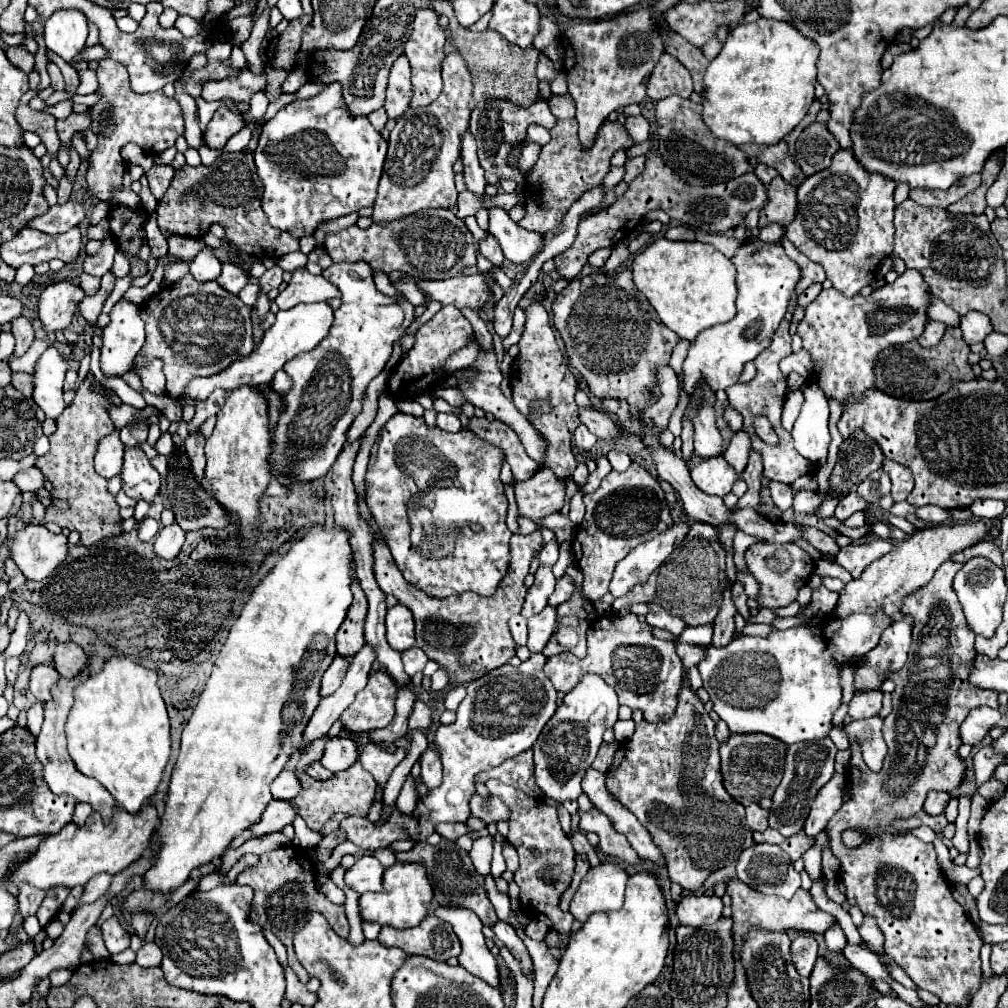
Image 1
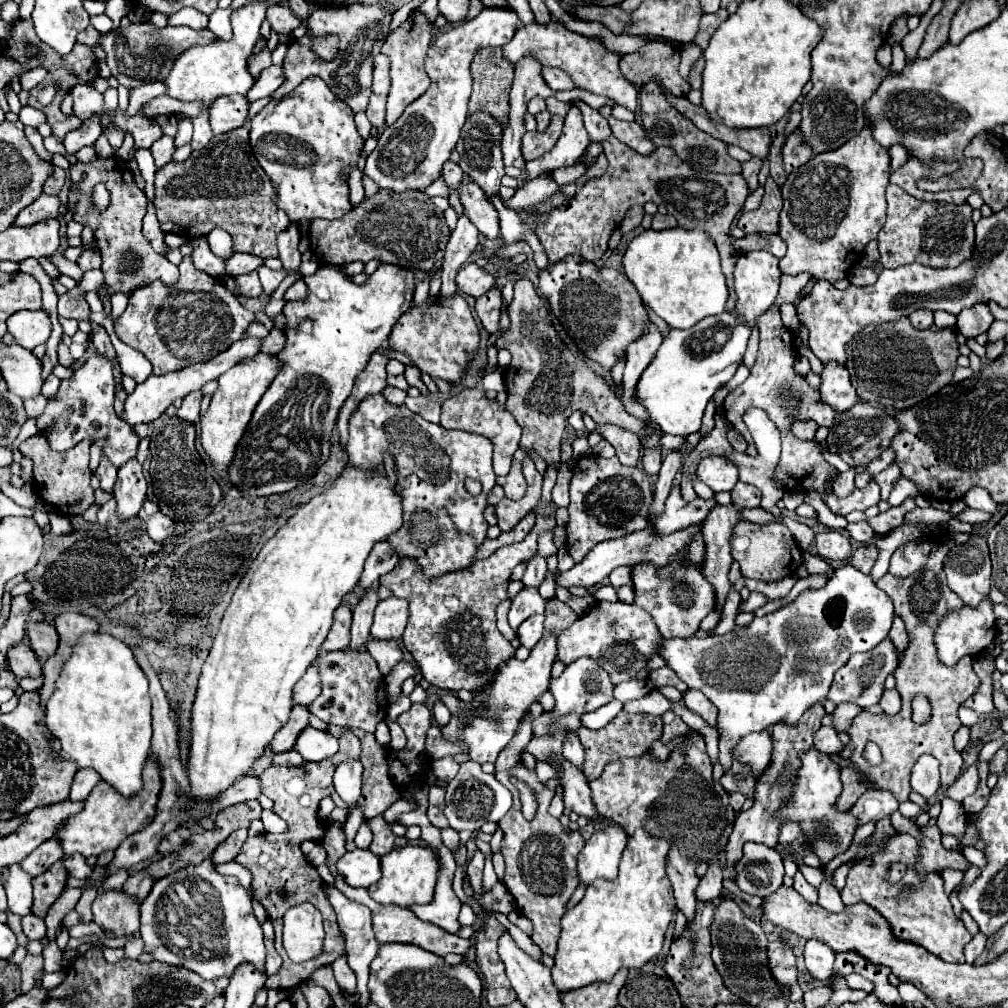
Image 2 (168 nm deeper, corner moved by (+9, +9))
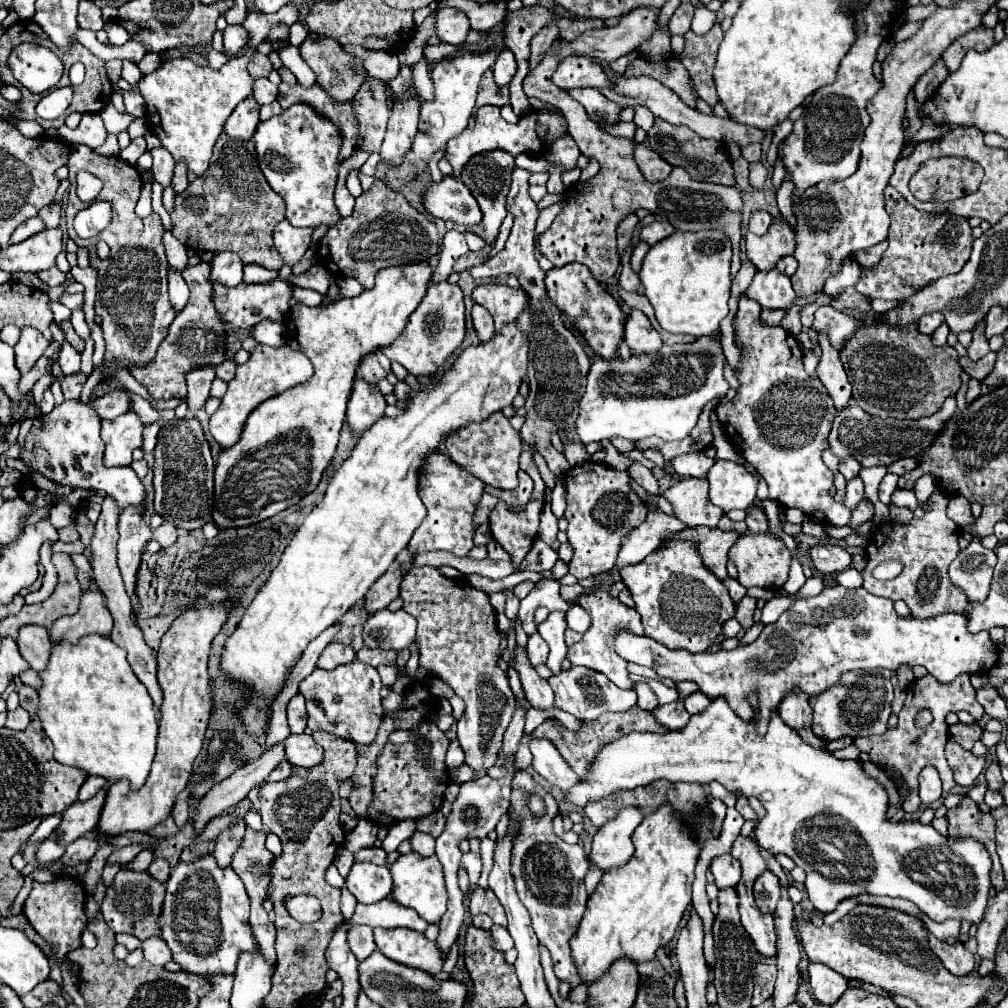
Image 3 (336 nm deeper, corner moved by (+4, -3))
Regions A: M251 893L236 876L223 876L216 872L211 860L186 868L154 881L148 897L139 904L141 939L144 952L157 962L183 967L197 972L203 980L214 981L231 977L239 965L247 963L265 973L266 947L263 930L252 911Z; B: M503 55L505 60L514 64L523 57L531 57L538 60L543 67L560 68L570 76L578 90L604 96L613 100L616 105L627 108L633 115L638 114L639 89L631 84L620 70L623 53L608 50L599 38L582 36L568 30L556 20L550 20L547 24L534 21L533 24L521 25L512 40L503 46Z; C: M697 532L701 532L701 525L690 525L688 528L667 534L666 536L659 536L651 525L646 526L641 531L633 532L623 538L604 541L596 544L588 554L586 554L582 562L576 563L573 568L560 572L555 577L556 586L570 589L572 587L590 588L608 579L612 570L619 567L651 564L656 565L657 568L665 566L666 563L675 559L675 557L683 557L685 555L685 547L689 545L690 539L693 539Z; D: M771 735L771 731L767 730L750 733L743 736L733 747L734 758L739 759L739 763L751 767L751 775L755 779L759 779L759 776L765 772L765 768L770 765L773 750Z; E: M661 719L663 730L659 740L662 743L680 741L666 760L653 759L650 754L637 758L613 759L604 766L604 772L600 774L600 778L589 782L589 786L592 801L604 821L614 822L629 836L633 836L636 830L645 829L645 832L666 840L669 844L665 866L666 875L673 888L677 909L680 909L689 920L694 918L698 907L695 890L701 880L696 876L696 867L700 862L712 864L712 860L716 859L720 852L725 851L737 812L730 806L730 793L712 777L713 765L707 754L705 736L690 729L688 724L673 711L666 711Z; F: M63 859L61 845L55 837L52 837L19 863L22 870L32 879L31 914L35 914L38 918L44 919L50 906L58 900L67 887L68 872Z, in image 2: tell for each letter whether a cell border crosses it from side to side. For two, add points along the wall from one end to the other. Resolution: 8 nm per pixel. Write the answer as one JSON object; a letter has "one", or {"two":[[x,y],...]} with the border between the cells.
{"A":"one","B":"one","C":"one","D":"one","E":"one","F":{"two":[[62,859],[57,859],[43,873],[32,879]]}}

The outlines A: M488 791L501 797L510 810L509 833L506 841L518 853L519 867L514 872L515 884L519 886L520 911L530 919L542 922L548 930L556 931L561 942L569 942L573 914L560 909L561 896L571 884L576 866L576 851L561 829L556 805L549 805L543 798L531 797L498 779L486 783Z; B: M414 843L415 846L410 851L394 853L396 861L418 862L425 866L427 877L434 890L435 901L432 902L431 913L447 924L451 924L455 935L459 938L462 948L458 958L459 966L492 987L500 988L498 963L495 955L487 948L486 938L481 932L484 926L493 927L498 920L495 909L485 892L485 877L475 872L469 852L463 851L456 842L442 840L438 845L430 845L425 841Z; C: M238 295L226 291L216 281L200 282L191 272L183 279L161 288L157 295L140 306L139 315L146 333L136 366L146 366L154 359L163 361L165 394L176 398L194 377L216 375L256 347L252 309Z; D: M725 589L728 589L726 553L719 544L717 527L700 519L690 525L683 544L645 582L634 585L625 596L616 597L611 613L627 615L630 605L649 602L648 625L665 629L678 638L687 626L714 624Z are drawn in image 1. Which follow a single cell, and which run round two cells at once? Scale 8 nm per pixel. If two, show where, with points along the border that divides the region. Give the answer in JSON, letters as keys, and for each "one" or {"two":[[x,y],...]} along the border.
{"A":"one","B":{"two":[[435,901],[441,904],[465,906],[480,920],[483,926]]},"C":"one","D":{"two":[[649,602],[658,602],[664,608],[679,616],[687,625]]}}

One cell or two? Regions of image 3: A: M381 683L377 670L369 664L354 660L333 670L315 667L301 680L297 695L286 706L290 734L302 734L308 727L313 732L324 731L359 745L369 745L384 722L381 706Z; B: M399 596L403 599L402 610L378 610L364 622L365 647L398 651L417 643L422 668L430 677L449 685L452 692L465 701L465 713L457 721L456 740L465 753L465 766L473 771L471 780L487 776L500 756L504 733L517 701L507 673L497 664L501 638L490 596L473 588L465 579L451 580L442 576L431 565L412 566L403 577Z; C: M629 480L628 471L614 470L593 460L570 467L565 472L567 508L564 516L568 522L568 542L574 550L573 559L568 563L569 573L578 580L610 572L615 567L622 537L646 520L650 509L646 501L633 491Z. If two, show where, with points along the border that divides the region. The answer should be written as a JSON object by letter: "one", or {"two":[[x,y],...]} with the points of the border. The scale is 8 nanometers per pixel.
{"A":{"two":[[297,693],[304,700],[306,724],[308,726]]},"B":{"two":[[402,609],[416,620],[415,642]]},"C":"one"}

